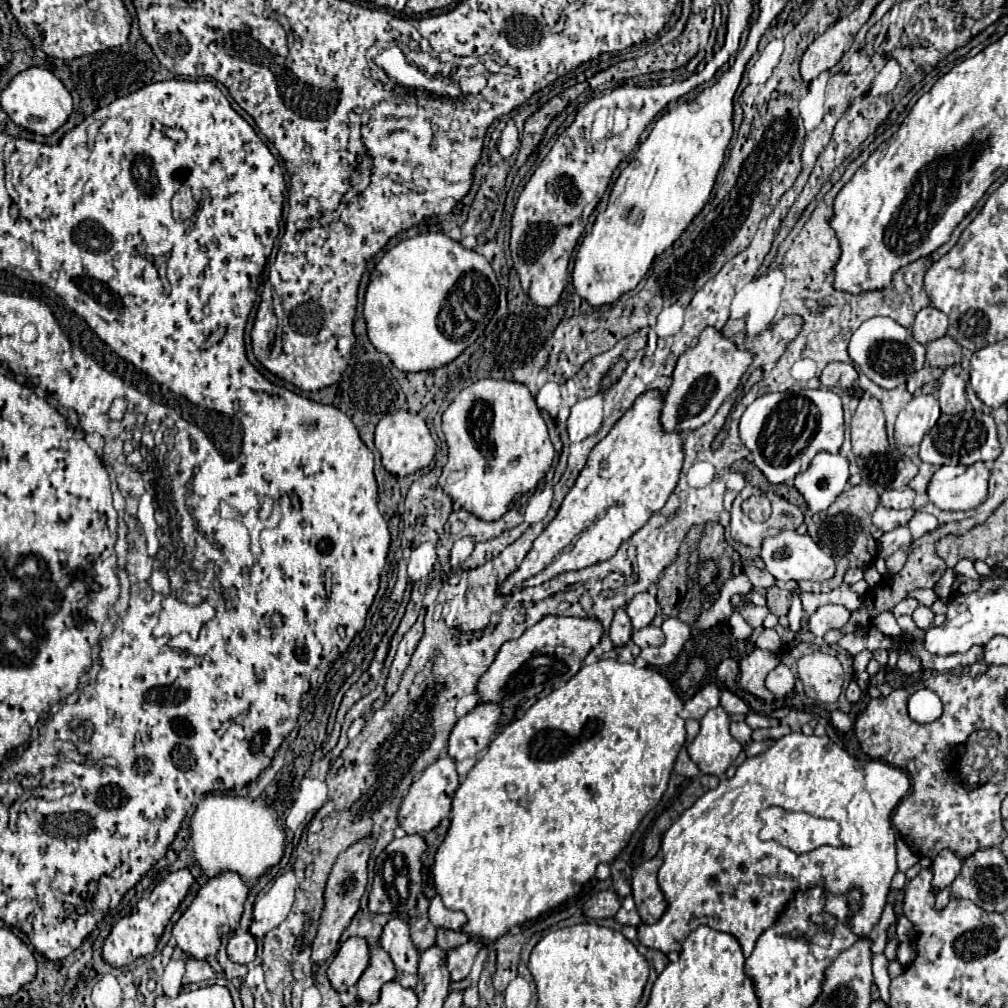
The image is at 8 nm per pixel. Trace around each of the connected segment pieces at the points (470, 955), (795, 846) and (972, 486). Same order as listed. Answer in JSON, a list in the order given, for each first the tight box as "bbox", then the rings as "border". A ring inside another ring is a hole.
[{"bbox":[446,939,482,981],"border":[[[470,939],[468,943],[460,945],[458,949],[452,949],[446,957],[446,967],[450,971],[452,981],[460,981],[470,973],[470,967],[474,963],[474,957],[482,949],[482,943],[478,939]]]},{"bbox":[760,807,842,853],"border":[[[768,807],[760,811],[764,829],[760,839],[774,839],[794,853],[806,853],[820,845],[842,845],[838,839],[840,825],[834,819],[812,817],[806,811],[784,811],[780,807]]]},{"bbox":[928,461,988,511],"border":[[[982,461],[974,465],[944,465],[930,483],[928,497],[942,511],[968,511],[982,505],[988,497],[988,469]]]}]

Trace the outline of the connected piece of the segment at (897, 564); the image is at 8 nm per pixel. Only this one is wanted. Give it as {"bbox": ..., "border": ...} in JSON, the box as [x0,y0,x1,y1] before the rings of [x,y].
{"bbox":[886,547,906,573],"border":[[[902,547],[902,549],[898,549],[894,555],[890,555],[890,557],[886,557],[886,569],[888,569],[888,573],[898,573],[900,569],[902,569],[902,565],[906,563],[906,555],[904,555],[904,551],[906,551],[906,547]]]}

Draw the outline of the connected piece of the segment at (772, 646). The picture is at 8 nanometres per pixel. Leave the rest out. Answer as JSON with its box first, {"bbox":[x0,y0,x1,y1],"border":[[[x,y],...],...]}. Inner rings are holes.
{"bbox":[756,629,782,651],"border":[[[764,629],[756,639],[756,647],[768,649],[768,651],[778,651],[782,647],[782,643],[780,643],[780,637],[774,629]]]}

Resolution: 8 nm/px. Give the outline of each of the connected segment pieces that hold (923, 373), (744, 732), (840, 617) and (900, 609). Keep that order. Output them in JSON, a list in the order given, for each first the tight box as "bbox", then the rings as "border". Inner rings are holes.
[{"bbox":[906,367,940,393],"border":[[[924,367],[910,376],[906,387],[908,387],[908,391],[910,391],[910,393],[914,393],[916,389],[921,388],[928,382],[932,381],[932,379],[936,379],[938,375],[940,375],[940,369],[930,369],[930,367]]]},{"bbox":[730,721,752,745],"border":[[[732,721],[732,725],[730,725],[730,733],[732,733],[732,737],[738,741],[738,743],[742,743],[742,745],[746,745],[748,741],[750,741],[750,735],[752,735],[752,729],[742,721],[742,723],[736,723],[736,721]]]},{"bbox":[808,605,850,637],"border":[[[822,605],[808,619],[808,627],[816,637],[824,637],[830,629],[842,629],[850,619],[850,611],[844,605]]]},{"bbox":[892,599,920,617],"border":[[[904,599],[904,601],[900,601],[900,603],[892,609],[892,613],[894,613],[896,617],[900,617],[900,615],[912,615],[916,607],[920,607],[920,601],[918,601],[918,599]]]}]

